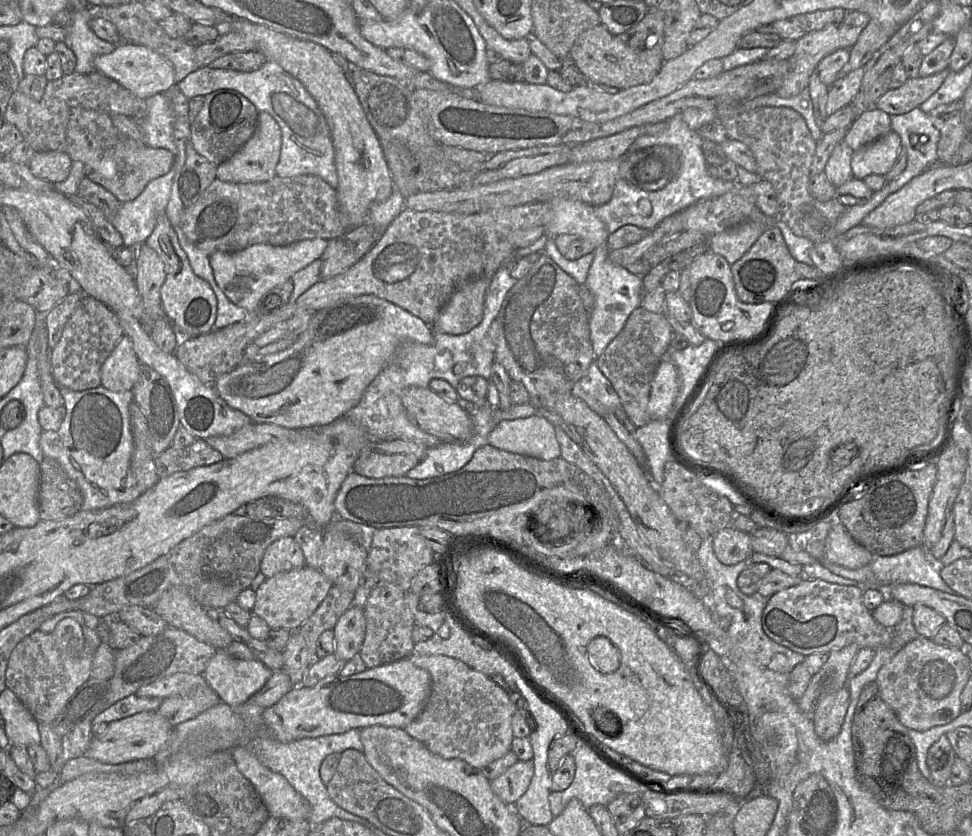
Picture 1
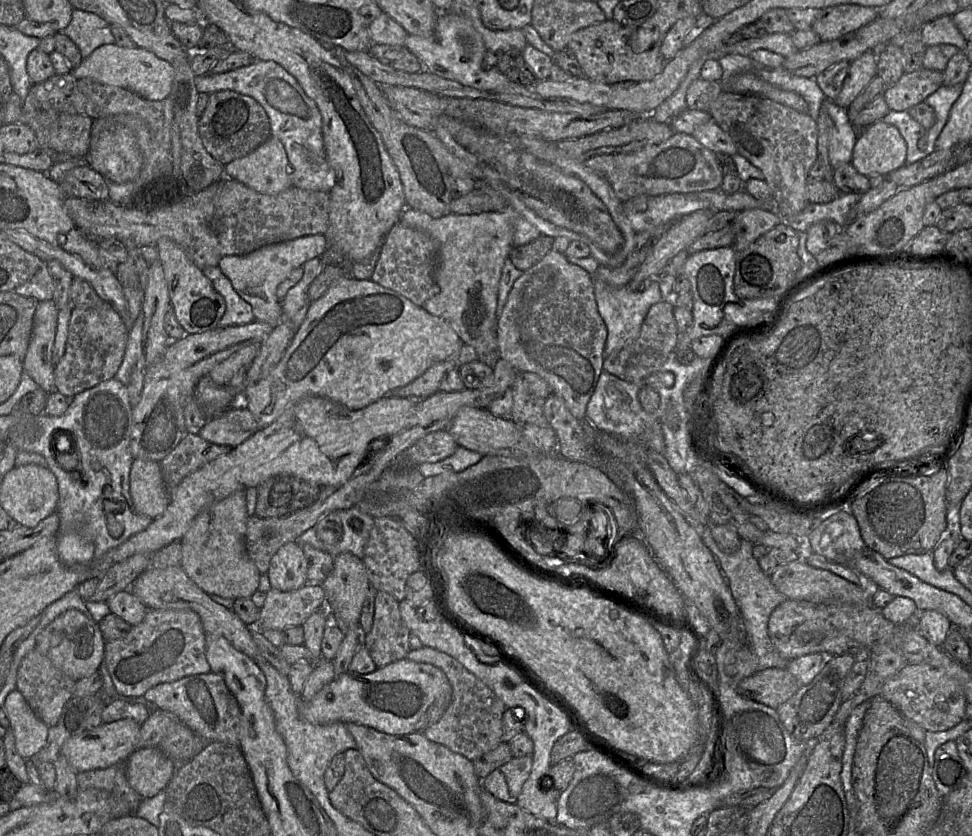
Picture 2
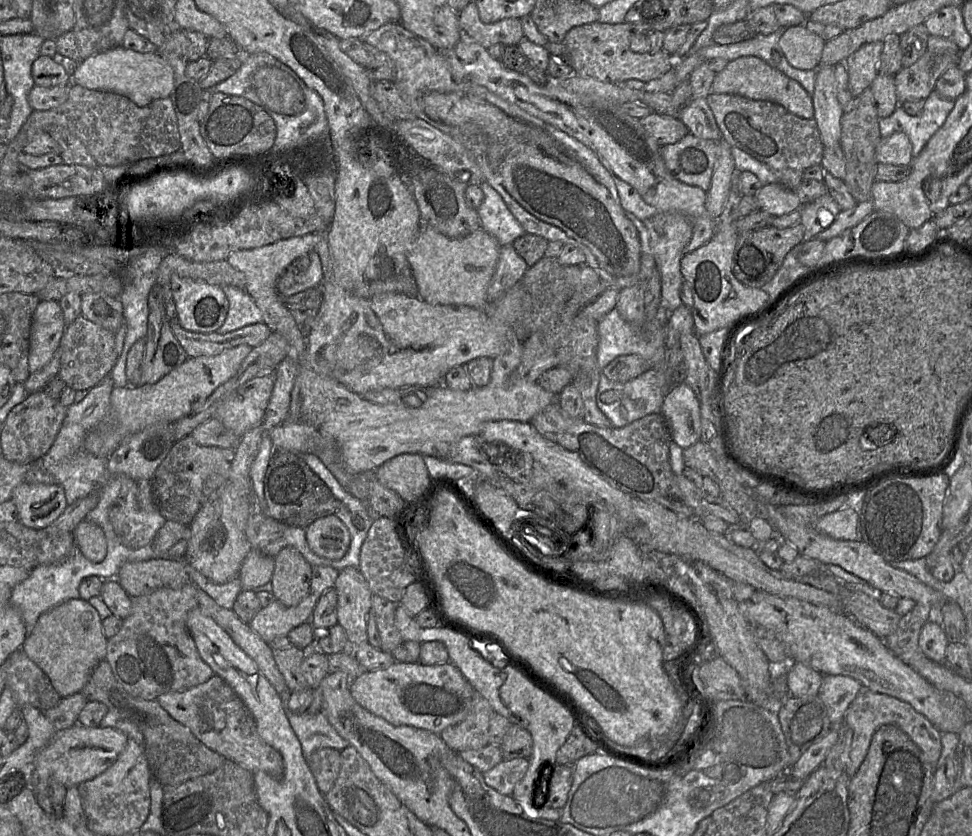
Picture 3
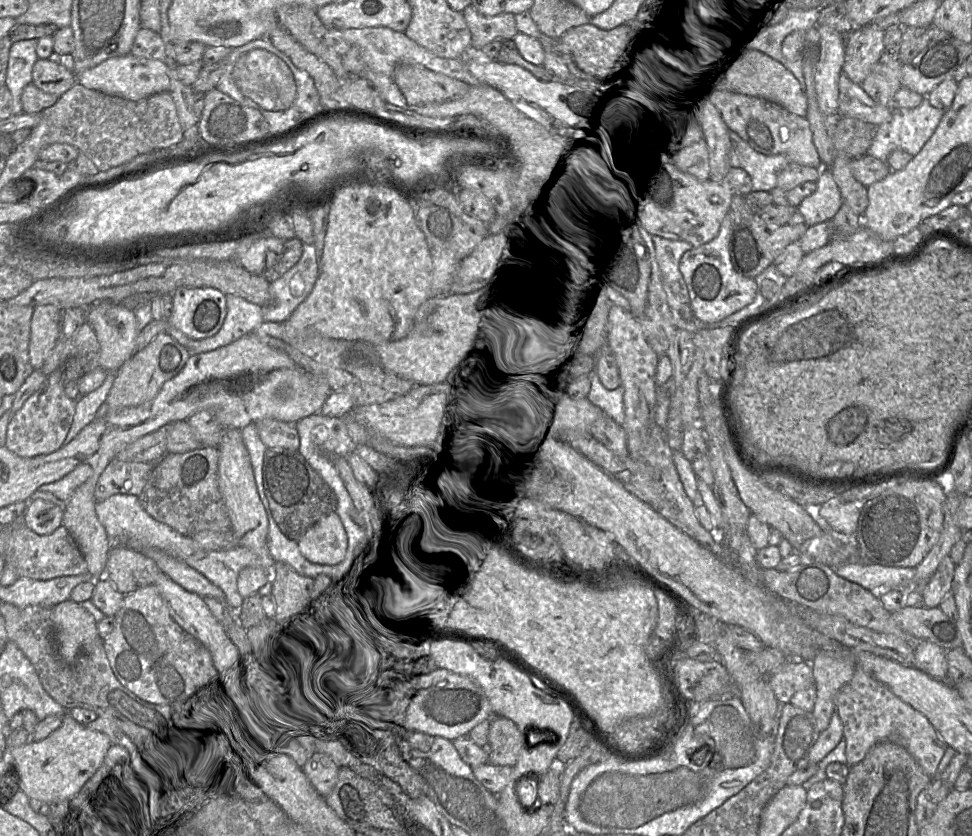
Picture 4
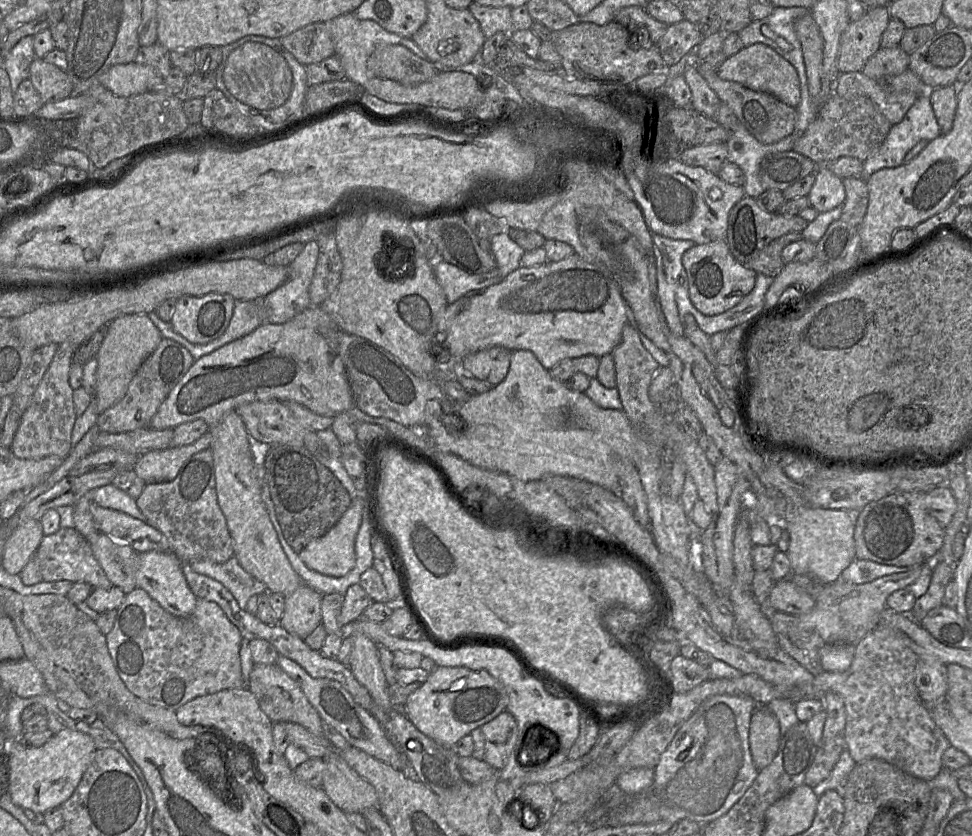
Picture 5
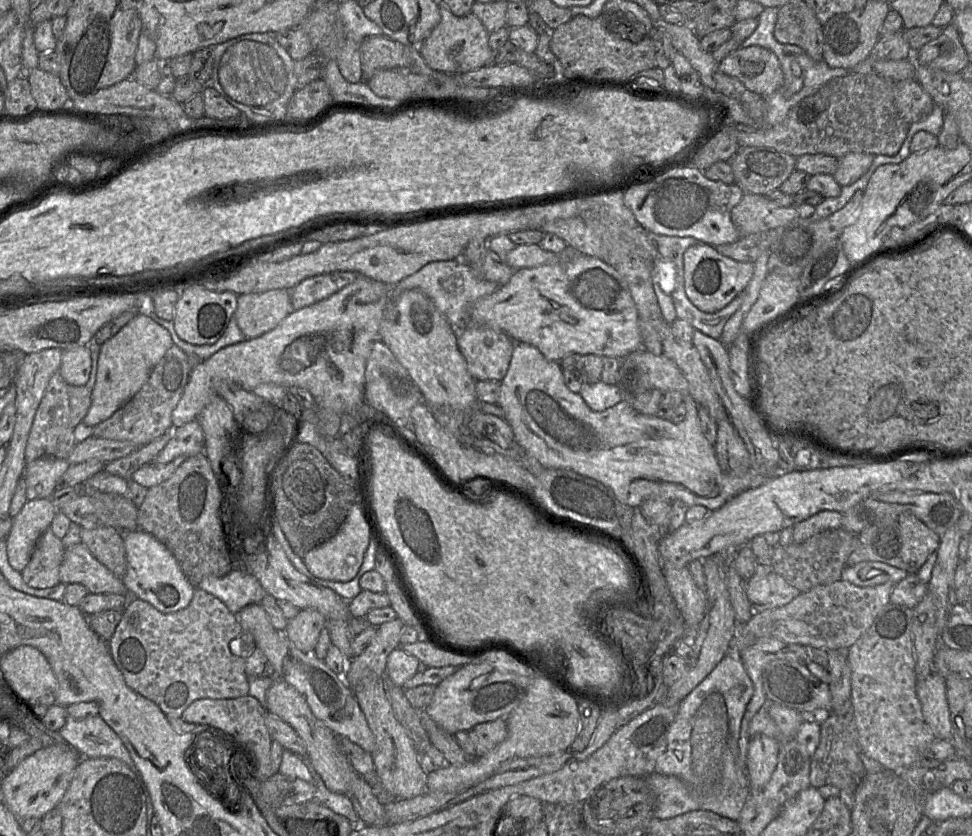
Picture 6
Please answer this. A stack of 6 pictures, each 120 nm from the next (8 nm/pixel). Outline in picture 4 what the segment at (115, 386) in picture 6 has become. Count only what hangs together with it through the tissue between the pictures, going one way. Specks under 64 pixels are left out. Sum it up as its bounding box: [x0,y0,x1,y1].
[86,301,140,373]

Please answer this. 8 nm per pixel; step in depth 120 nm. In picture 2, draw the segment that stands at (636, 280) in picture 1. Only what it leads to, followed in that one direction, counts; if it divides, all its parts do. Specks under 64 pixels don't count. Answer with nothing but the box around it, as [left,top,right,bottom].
[593,279,662,358]

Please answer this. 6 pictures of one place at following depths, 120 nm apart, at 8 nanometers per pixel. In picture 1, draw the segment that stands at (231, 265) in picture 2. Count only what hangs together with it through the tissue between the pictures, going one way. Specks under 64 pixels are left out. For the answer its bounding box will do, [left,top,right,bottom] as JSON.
[209,238,328,314]

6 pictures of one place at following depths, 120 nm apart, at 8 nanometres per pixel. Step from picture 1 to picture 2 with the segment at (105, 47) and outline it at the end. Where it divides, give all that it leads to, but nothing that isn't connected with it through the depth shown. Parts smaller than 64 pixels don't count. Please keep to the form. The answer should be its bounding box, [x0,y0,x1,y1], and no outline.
[62,9,115,59]

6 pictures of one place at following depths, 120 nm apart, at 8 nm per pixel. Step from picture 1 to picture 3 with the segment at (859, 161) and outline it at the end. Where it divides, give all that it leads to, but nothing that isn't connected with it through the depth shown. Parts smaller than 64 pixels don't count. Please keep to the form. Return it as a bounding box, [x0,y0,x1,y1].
[875,132,913,166]

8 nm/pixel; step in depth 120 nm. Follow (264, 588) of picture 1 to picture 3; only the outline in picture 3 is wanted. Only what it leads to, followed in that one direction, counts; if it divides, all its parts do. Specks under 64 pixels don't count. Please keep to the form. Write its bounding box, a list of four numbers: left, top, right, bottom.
[249,593,319,643]

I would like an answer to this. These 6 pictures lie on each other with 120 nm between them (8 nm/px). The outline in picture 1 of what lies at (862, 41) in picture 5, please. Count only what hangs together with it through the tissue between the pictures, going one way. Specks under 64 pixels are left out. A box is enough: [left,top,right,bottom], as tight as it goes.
[825,67,864,116]

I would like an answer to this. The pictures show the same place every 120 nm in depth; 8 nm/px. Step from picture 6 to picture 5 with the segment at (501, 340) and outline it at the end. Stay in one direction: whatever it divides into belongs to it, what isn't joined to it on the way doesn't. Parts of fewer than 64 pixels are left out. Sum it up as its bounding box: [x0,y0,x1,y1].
[460,347,511,386]

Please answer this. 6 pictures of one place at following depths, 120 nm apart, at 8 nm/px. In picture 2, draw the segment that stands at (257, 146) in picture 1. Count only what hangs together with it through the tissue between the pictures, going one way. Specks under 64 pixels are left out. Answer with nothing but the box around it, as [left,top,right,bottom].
[224,136,293,195]

